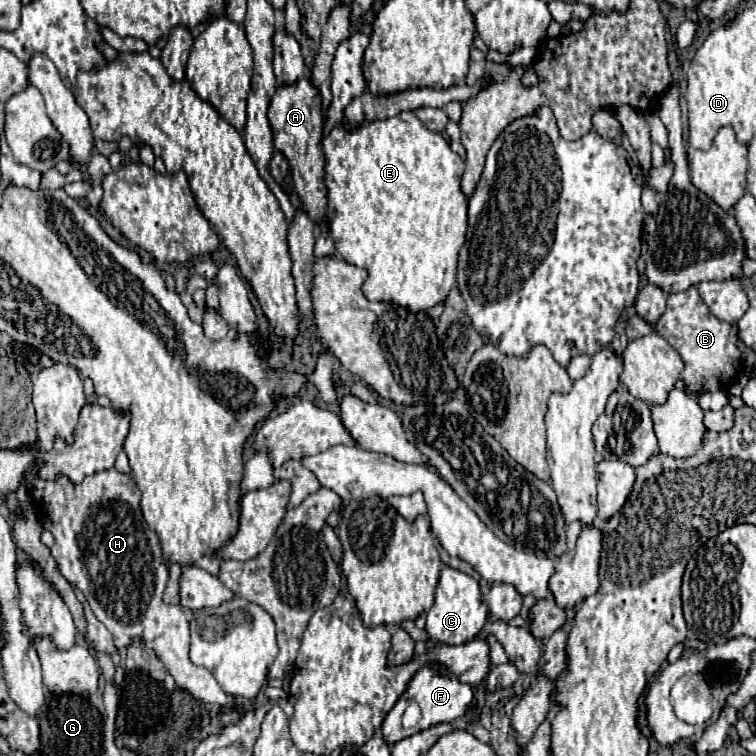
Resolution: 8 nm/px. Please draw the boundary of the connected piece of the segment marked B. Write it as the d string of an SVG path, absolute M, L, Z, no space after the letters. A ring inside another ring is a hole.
M696 286L668 296L666 312L654 324L654 330L682 356L684 370L680 378L694 394L728 390L740 374L740 352L736 348L736 336L730 332L730 324L718 320L702 302Z

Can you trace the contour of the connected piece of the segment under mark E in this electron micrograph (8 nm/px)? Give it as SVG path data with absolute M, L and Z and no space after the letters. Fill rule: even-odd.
M400 112L394 118L386 120L374 120L374 122L362 122L354 128L346 126L344 122L336 126L324 140L322 140L324 156L326 156L326 186L328 186L328 220L330 220L330 236L334 240L336 252L348 262L358 268L368 270L368 280L364 282L362 290L368 300L384 300L384 302L394 302L404 308L410 308L414 312L434 308L438 302L446 300L448 292L452 286L456 286L456 264L458 264L458 250L464 244L466 238L466 208L468 200L460 192L460 178L462 178L462 158L450 150L448 142L442 138L442 134L428 130L416 116L414 112Z

